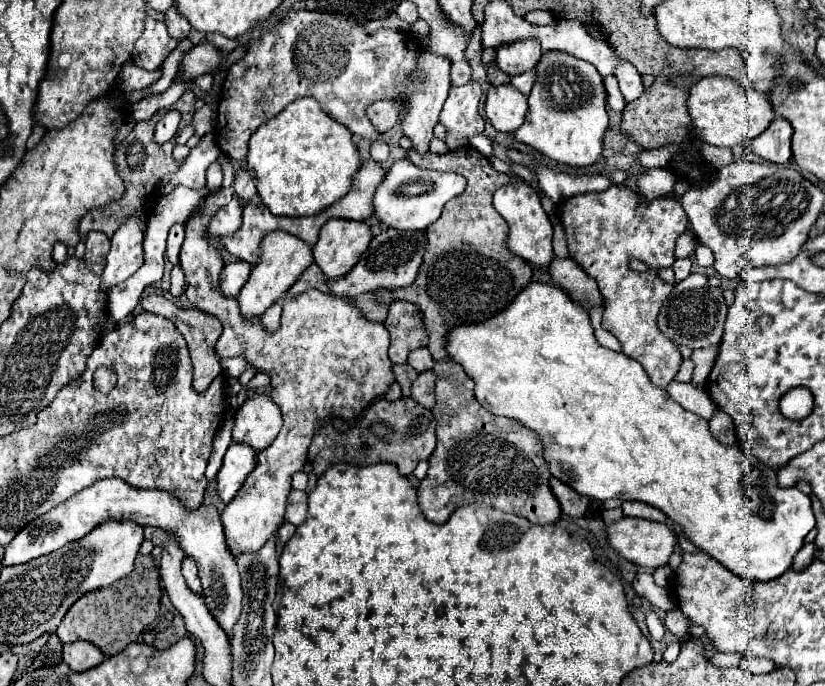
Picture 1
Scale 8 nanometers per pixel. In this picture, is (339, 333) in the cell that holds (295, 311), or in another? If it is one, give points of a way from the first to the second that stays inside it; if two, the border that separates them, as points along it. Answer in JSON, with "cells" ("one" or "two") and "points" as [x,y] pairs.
{"cells":"one","points":[[332,330]]}

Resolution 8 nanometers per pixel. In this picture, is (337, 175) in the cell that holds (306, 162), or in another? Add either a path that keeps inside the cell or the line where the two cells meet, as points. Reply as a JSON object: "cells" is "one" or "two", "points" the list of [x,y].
{"cells":"one","points":[[323,160]]}

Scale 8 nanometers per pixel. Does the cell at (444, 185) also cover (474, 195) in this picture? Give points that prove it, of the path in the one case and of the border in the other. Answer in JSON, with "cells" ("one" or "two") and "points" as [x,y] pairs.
{"cells":"two","points":[[413,161],[417,166],[426,169],[449,171],[466,177],[466,190],[458,198],[447,202],[441,217],[433,223]]}

